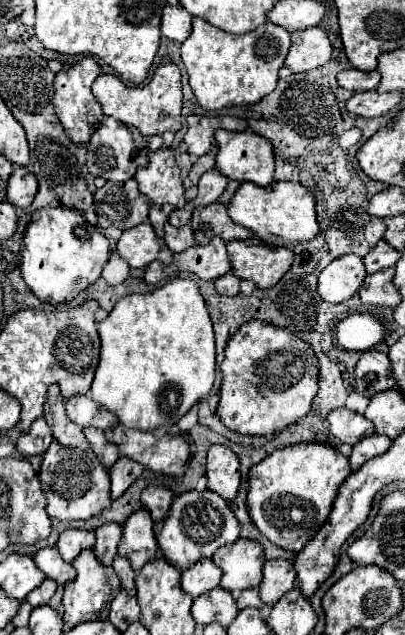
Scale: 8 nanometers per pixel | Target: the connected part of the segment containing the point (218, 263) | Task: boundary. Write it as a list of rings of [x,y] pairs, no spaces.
[[[213,238],[209,246],[193,246],[173,256],[173,264],[181,274],[195,274],[201,280],[217,280],[229,272],[229,254],[221,238]]]

